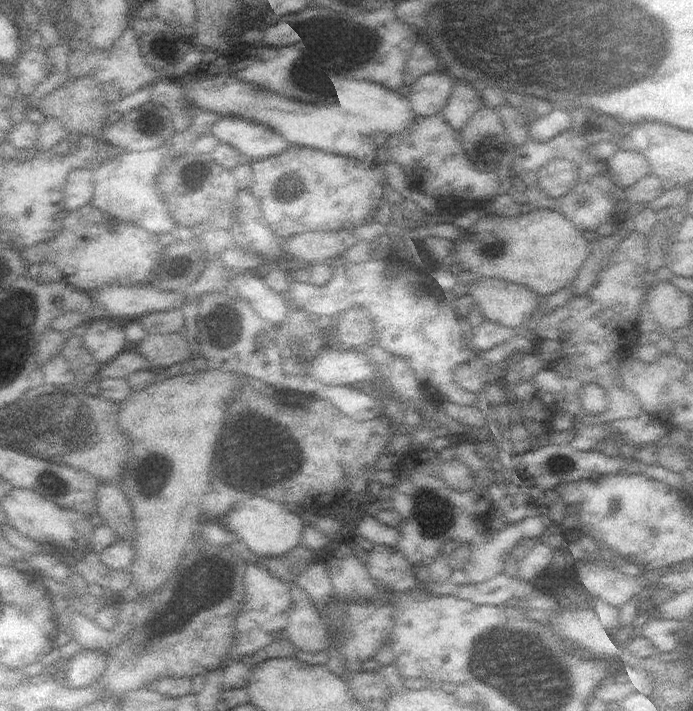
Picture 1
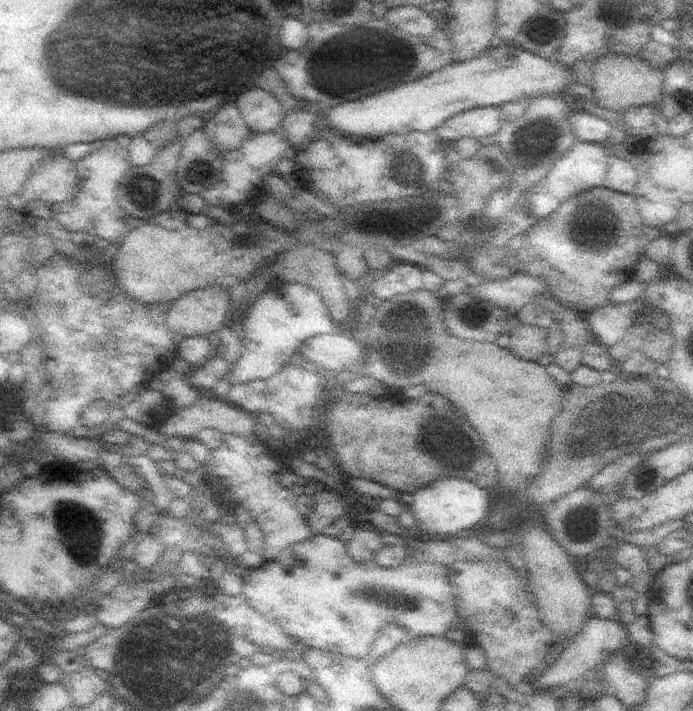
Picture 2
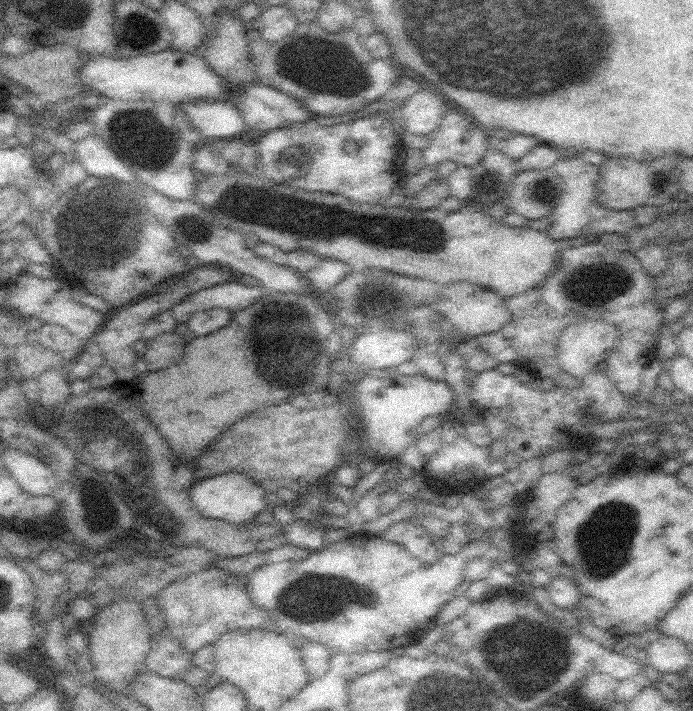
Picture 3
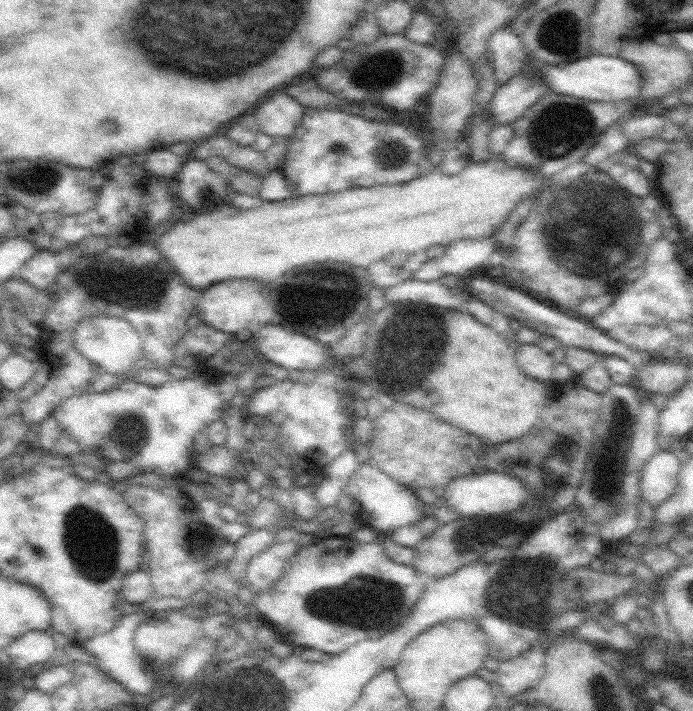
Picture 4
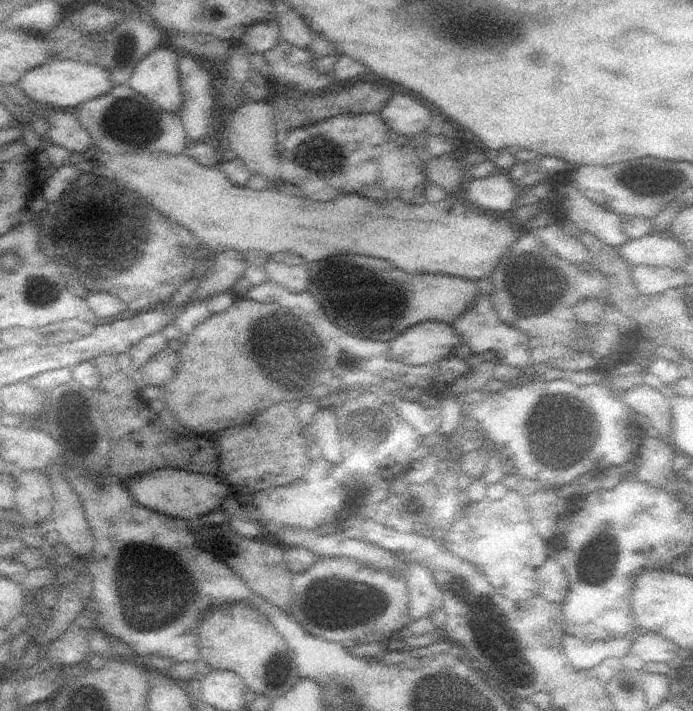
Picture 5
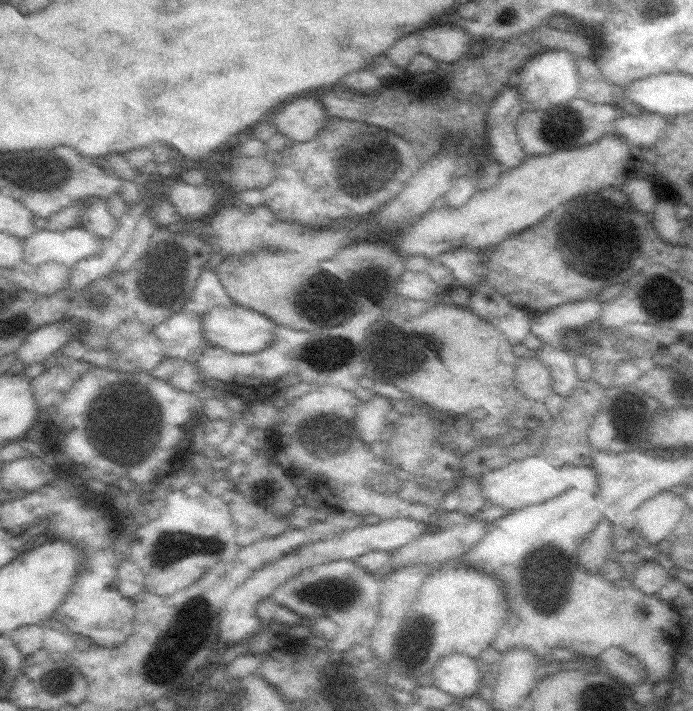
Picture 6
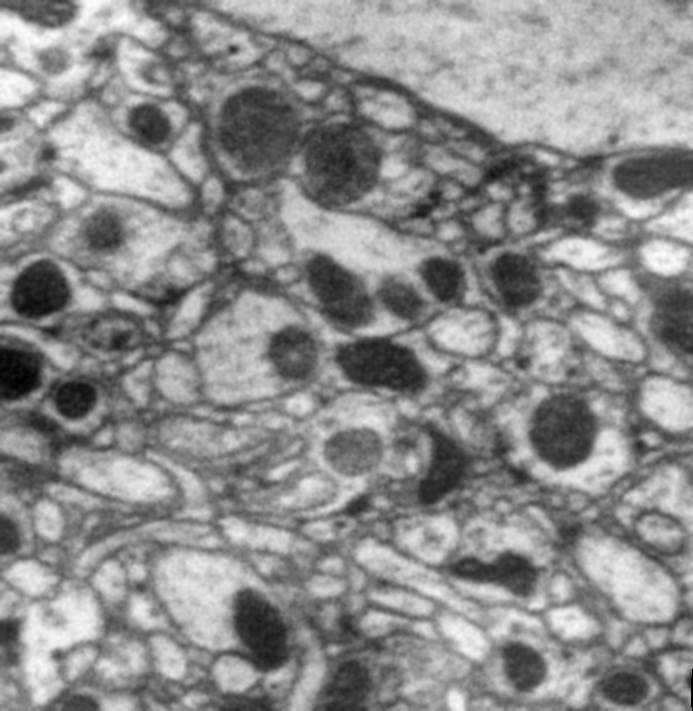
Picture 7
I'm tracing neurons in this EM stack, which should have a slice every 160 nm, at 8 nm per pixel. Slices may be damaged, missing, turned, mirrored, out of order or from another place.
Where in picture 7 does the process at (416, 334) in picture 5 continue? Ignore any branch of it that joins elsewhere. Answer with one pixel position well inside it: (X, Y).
(460, 331)

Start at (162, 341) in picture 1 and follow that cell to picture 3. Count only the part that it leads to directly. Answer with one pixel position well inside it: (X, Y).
(165, 350)

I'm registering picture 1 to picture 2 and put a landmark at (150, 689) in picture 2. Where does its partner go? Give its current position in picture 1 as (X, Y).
(549, 702)

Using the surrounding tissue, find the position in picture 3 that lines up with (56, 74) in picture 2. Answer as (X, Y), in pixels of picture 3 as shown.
(636, 74)

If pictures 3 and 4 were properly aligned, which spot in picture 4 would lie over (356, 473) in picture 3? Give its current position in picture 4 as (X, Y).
(336, 473)

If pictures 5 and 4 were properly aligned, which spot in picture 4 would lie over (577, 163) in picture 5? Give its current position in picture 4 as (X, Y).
(115, 163)

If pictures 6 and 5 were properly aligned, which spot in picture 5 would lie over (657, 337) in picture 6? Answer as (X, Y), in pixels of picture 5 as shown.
(42, 330)

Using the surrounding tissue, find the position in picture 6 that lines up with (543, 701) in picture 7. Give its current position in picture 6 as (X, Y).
(142, 694)

